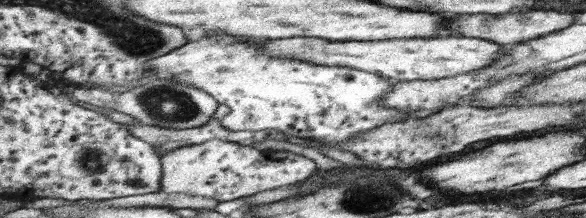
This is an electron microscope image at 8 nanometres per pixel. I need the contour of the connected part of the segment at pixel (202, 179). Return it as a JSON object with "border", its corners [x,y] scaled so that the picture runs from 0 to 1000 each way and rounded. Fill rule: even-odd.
{"border":[[[363,638],[340,661],[305,674],[276,716],[280,812],[275,881],[285,890],[333,890],[370,908],[374,922],[398,922],[408,904],[435,894],[452,867],[486,862],[490,849],[514,849],[534,812],[544,775],[534,729],[493,693],[449,702],[430,670],[404,651]]]}

